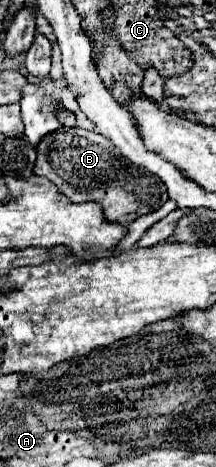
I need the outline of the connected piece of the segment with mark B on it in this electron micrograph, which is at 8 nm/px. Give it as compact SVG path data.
M79 128L57 130L37 144L35 174L51 180L55 186L59 186L61 194L73 202L99 202L105 210L105 216L111 222L121 224L159 210L169 198L165 184L155 174L133 166L133 162L127 162L123 156L119 156L111 142L101 138L101 134Z

